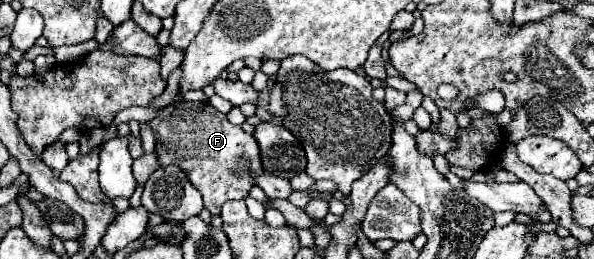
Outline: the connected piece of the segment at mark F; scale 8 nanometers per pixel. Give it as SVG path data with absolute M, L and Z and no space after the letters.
M174 102L160 110L148 126L156 138L158 166L180 166L192 186L202 194L204 206L212 216L220 216L220 208L226 200L246 198L256 184L256 174L264 172L256 138L246 134L240 126L230 124L228 118L208 102Z

